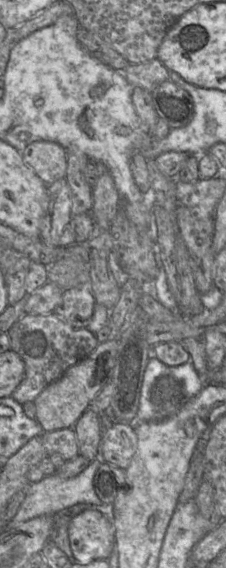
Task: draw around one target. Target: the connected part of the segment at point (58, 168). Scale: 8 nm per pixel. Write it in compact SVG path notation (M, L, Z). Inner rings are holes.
M32 142L23 151L22 157L46 185L66 177L67 150L57 142Z

